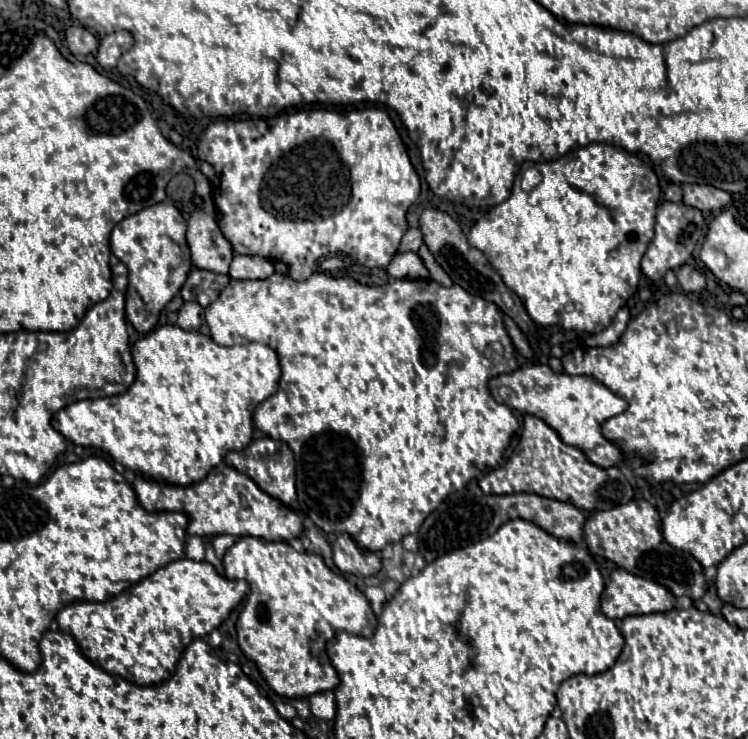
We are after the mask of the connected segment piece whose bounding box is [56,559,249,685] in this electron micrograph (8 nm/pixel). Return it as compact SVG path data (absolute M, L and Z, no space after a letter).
M178 559L168 563L166 567L160 567L158 571L154 571L140 583L132 585L128 591L108 601L102 601L102 603L76 601L76 603L64 605L58 611L56 621L62 627L62 631L68 631L76 639L82 653L106 673L120 675L122 679L136 685L158 685L172 675L182 651L192 641L192 637L204 637L210 631L214 631L230 615L230 611L240 603L240 599L244 598L248 590L249 585L246 581L222 577L206 561Z

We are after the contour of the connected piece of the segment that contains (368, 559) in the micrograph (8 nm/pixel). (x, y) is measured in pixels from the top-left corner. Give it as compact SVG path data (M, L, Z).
M342 533L332 545L334 563L342 573L354 575L374 575L380 571L380 557L366 549L360 549L348 533Z

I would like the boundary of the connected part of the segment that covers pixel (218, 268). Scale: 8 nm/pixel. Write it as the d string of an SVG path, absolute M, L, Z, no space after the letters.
M204 201L190 215L186 241L196 267L228 275L228 265L234 257L234 251L216 223L212 201Z

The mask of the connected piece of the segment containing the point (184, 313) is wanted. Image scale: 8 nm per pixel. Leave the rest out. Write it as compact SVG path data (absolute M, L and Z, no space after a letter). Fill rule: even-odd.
M188 301L178 311L178 327L198 329L202 325L202 307L196 301Z

